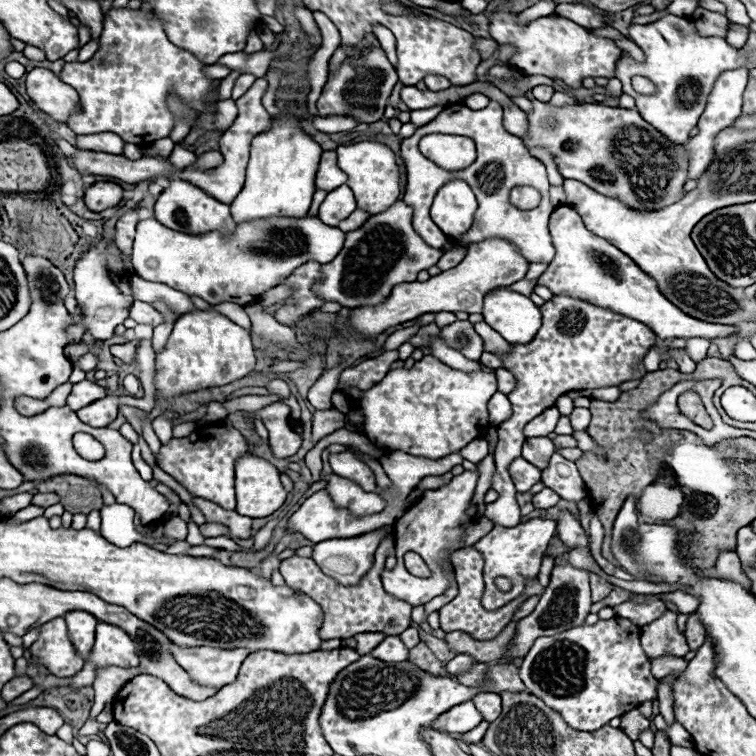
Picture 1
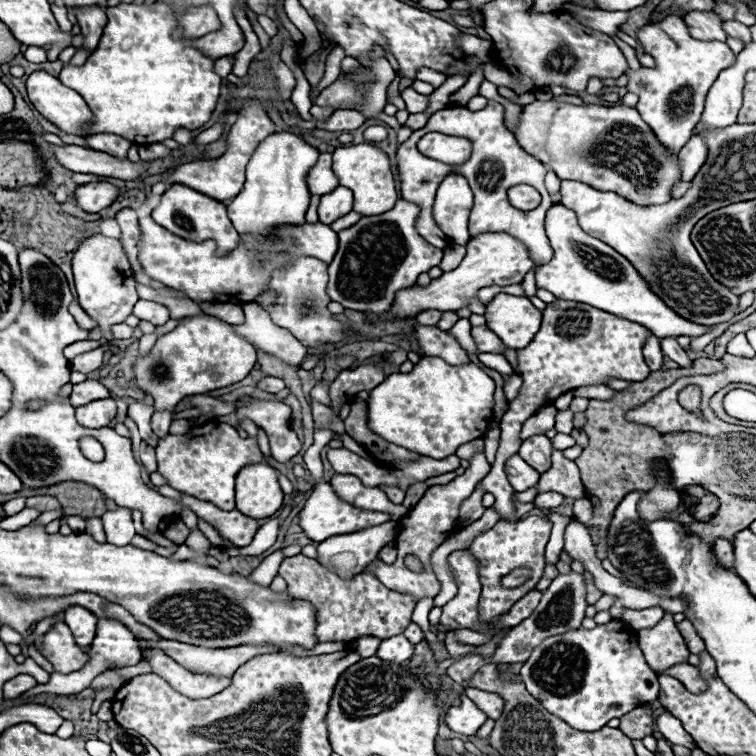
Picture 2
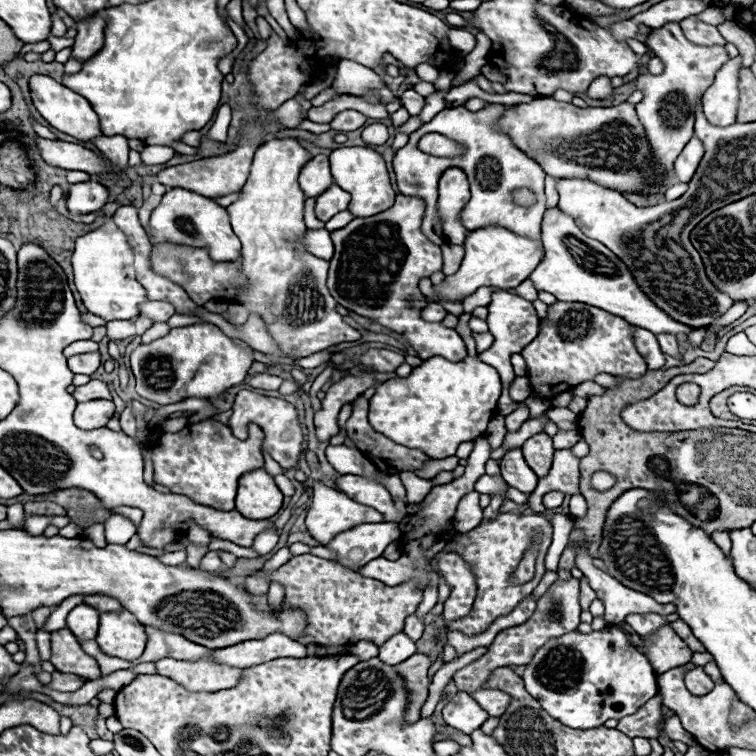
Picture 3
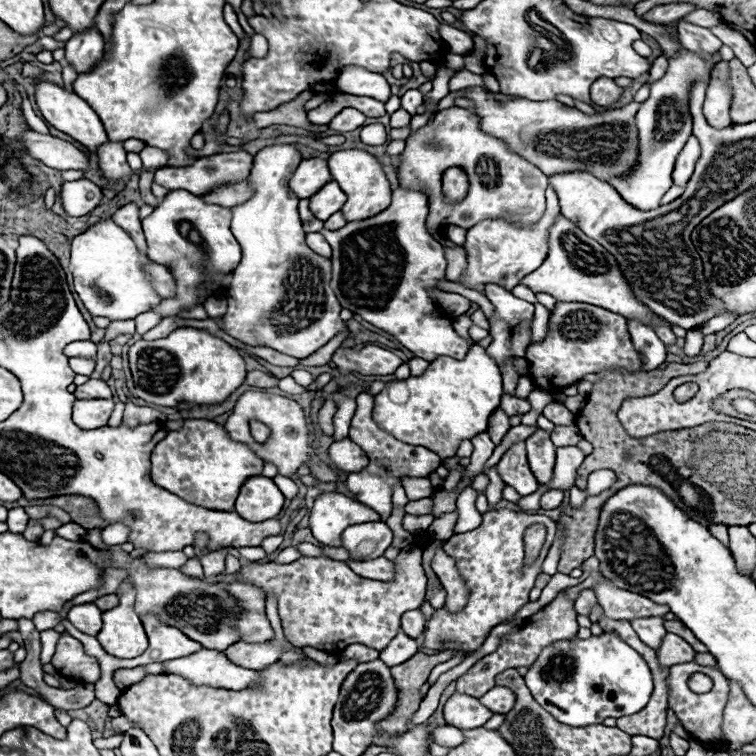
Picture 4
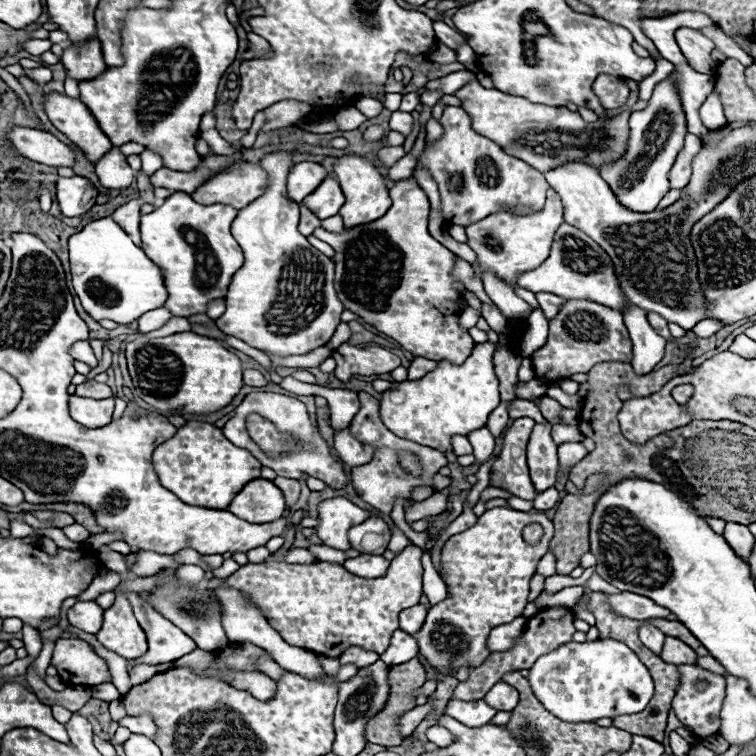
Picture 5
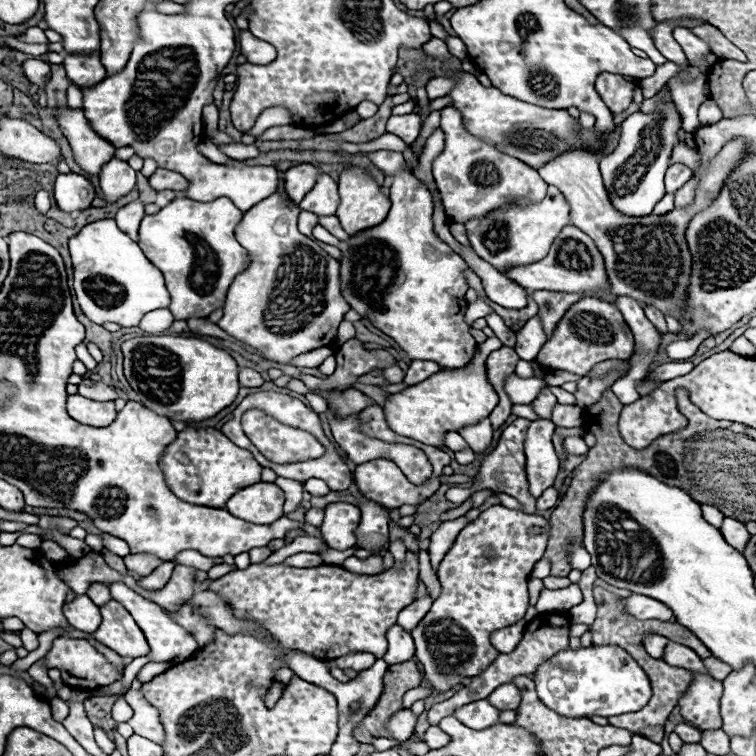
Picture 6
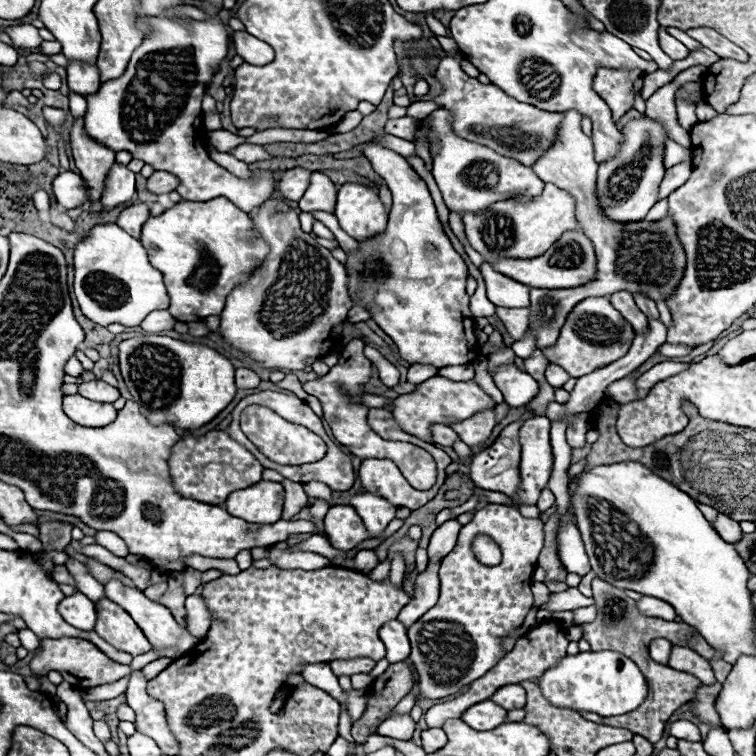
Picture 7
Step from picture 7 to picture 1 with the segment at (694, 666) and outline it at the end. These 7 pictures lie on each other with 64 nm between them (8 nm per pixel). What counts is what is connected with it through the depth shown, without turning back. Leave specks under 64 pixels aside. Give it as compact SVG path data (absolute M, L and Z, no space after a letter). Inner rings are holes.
M670 610L664 612L664 616L658 618L656 622L642 626L640 642L642 642L642 648L648 656L648 660L654 660L654 658L660 658L666 654L684 658L690 652L686 646L686 638L678 632L676 614Z

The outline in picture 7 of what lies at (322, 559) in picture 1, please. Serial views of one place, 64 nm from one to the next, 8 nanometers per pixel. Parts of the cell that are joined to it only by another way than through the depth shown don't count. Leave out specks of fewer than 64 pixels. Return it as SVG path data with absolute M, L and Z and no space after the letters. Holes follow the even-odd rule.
M368 492L354 494L348 504L358 510L358 514L362 516L372 538L376 538L384 532L384 528L388 526L390 520L394 520L394 514L398 510L398 506L390 504L386 498L376 496L376 494L368 494Z

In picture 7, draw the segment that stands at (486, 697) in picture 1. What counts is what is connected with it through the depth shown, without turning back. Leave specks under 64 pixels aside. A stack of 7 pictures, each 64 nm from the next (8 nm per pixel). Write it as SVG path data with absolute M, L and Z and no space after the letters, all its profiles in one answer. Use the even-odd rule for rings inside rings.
M508 684L502 690L498 690L490 700L498 702L506 710L518 710L526 704L526 690L520 684Z

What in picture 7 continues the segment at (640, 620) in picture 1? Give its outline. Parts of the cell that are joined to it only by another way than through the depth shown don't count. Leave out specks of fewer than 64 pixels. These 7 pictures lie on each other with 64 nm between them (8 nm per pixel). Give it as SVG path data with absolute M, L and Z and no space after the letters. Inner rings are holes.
M664 638L652 640L650 642L650 658L658 664L666 664L670 660L670 652L672 652L672 644Z

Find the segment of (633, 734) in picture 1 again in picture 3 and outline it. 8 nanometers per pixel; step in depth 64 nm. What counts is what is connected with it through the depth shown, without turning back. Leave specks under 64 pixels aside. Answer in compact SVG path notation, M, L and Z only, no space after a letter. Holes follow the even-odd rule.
M656 694L636 714L630 714L628 718L622 718L618 722L618 730L628 734L630 738L636 738L636 736L658 738L662 720L664 720L664 714L662 714L662 694Z

